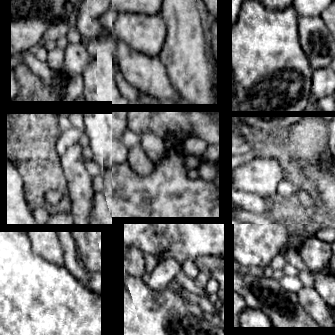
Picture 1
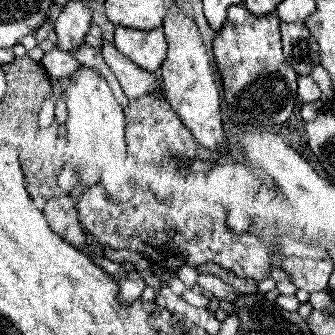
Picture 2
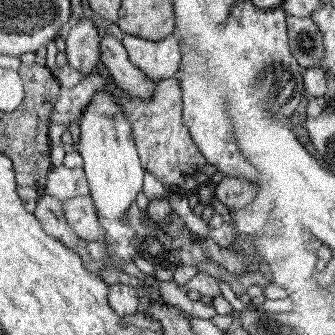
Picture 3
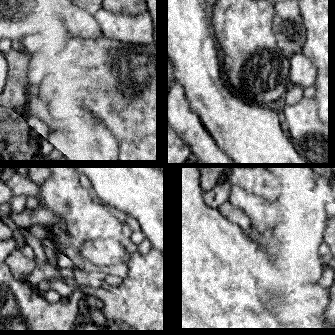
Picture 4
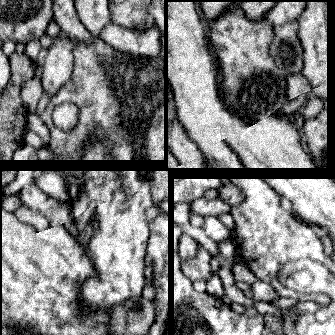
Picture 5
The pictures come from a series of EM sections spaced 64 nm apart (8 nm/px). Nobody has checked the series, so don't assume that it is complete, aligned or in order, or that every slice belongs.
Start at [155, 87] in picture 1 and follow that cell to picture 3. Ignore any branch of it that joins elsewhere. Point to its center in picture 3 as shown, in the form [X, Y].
[114, 54]

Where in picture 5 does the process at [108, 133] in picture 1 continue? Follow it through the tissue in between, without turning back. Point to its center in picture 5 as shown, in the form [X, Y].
[118, 251]

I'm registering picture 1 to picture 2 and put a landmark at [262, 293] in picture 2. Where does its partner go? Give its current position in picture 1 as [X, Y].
[262, 273]

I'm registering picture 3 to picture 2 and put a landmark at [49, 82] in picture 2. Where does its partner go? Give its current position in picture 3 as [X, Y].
[61, 91]

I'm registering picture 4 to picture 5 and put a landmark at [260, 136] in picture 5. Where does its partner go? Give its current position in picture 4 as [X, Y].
[239, 122]

